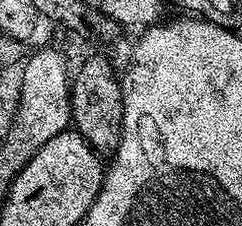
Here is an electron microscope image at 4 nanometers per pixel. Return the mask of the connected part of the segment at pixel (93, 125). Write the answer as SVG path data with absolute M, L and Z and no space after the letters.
M93 56L78 72L76 69L70 85L70 104L74 129L100 155L114 155L122 140L122 92L120 79L107 59Z

